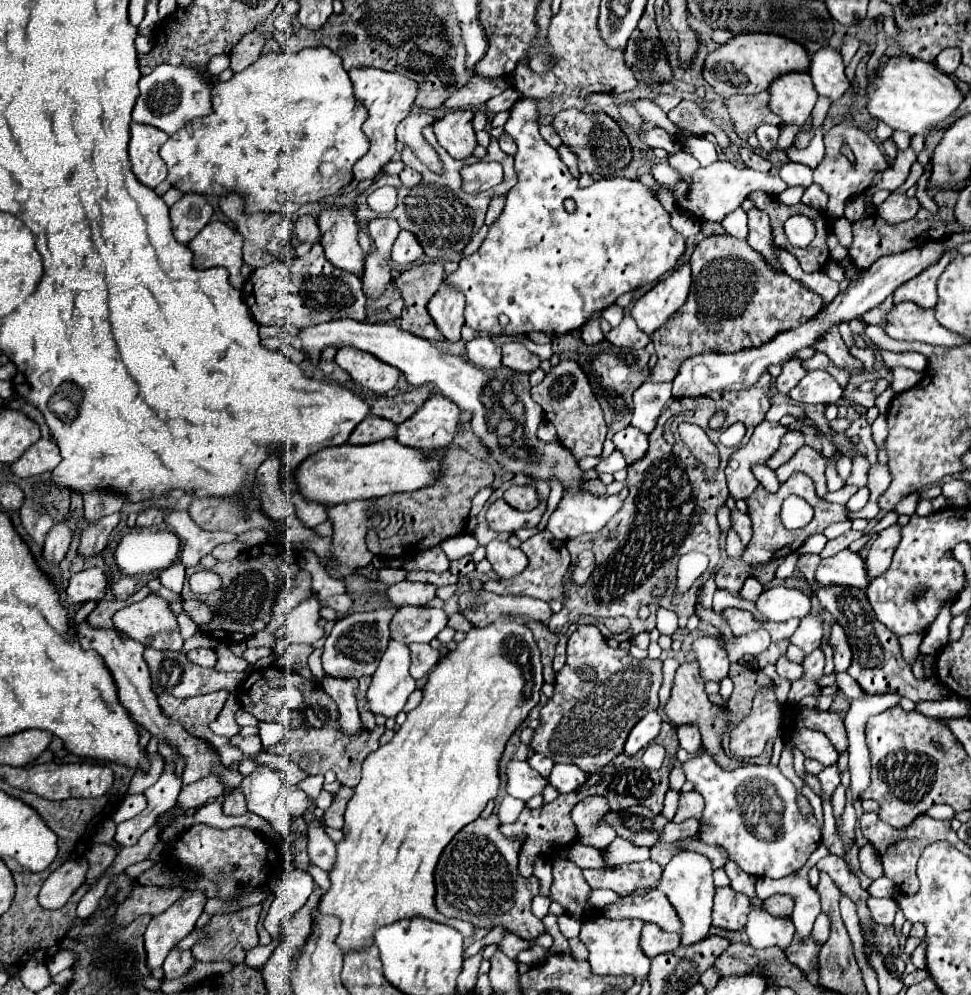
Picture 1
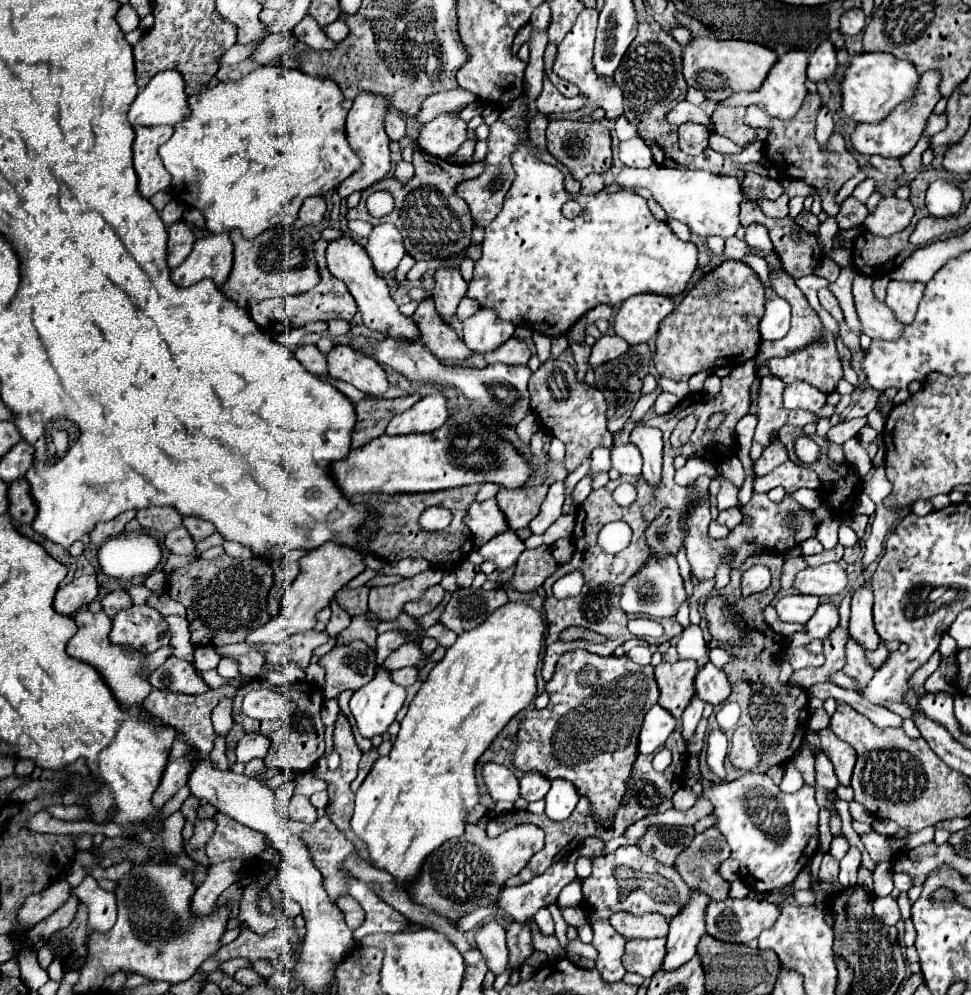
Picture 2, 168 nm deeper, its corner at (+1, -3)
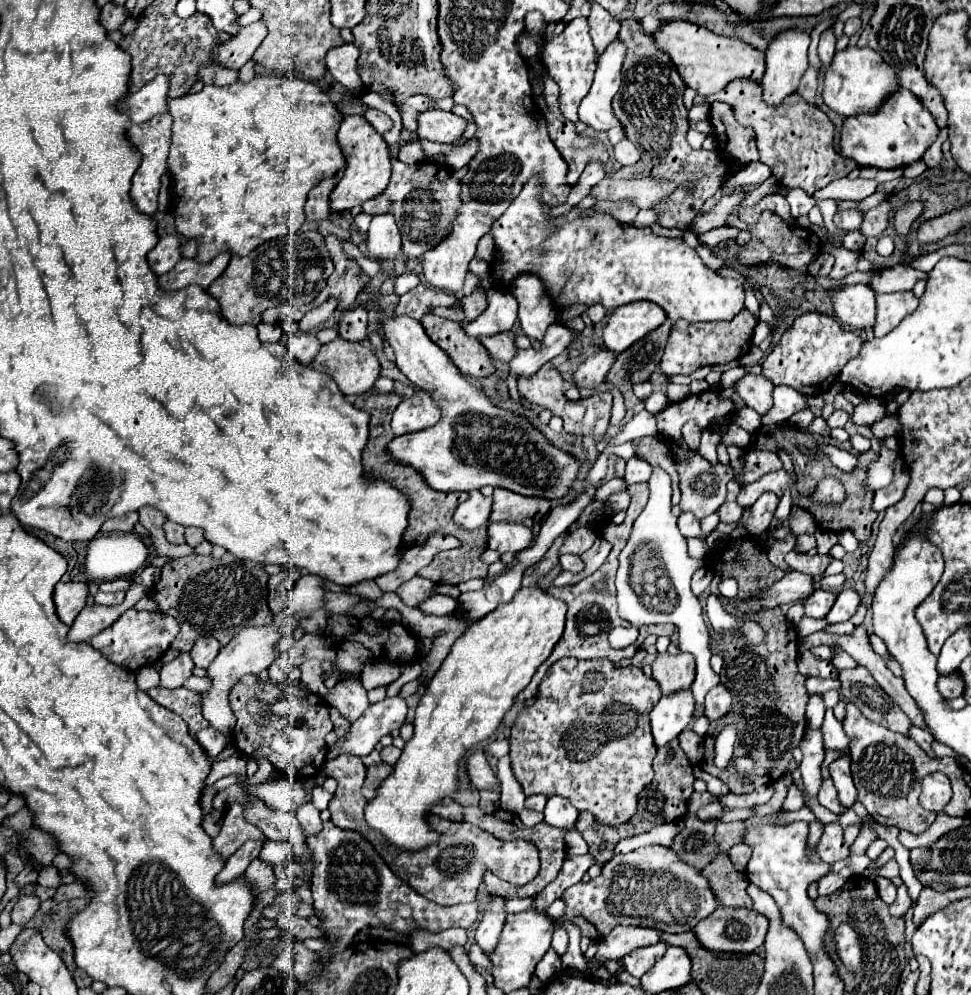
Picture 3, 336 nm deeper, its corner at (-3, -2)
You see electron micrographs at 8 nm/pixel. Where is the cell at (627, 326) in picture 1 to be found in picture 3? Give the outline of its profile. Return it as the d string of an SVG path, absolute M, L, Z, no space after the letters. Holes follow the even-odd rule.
M602 350L584 360L572 376L576 388L598 388L604 382L614 358L616 354L608 354L608 350Z

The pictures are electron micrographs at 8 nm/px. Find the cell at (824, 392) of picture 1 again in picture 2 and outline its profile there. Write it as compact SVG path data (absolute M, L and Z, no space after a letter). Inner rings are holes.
M796 381L786 385L784 389L784 407L786 409L806 409L806 411L820 411L826 405L828 395L816 389L806 381Z

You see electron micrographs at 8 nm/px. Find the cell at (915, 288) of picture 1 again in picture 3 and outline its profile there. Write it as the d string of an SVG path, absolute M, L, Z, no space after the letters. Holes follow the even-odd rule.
M894 292L876 296L876 324L874 336L882 338L894 330L904 316L912 314L918 306L918 298L912 292Z

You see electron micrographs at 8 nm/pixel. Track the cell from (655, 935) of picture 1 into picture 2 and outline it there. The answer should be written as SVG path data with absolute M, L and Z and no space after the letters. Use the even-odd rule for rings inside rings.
M632 939L626 943L626 953L622 963L626 971L640 973L644 979L658 971L666 957L666 939Z

